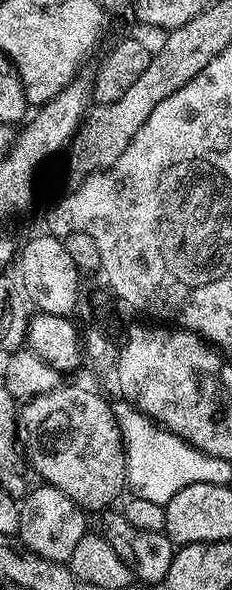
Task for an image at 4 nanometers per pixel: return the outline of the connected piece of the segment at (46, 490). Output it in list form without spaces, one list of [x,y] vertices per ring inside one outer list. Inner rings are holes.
[[[40,483],[38,487],[32,487],[21,500],[18,539],[22,540],[30,552],[41,554],[41,558],[60,562],[70,561],[77,542],[81,542],[81,538],[88,535],[88,513],[78,508],[73,498],[69,498],[69,494],[57,490],[52,484]]]

